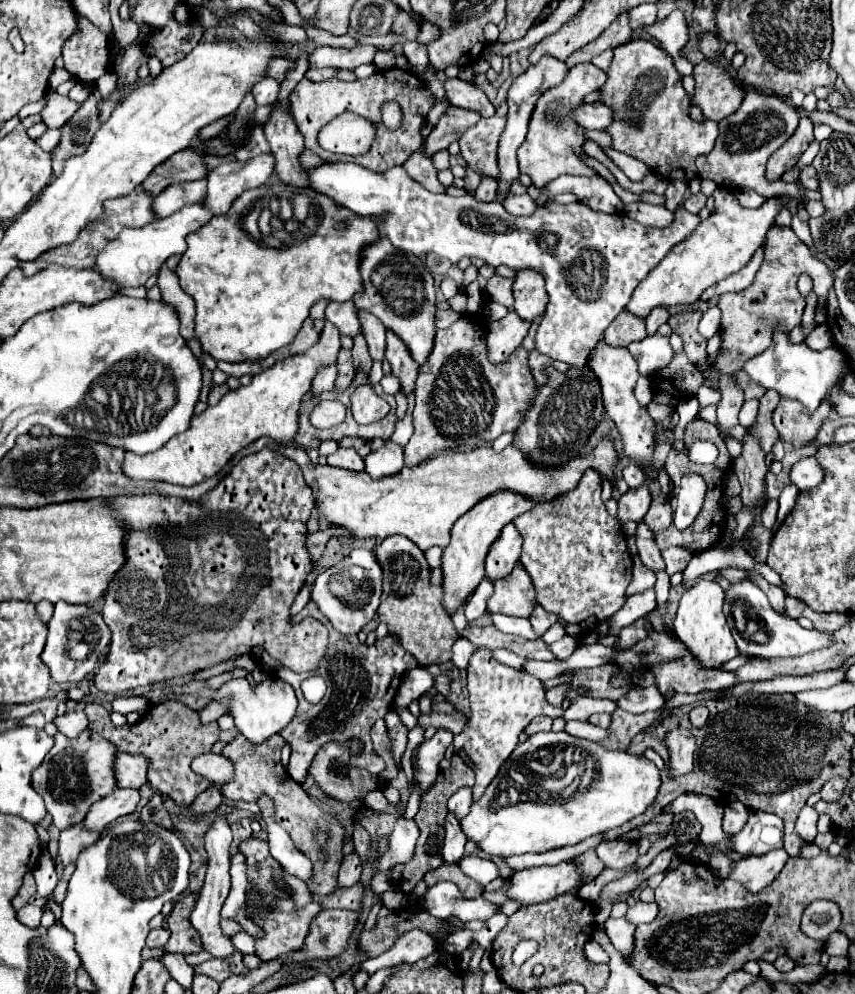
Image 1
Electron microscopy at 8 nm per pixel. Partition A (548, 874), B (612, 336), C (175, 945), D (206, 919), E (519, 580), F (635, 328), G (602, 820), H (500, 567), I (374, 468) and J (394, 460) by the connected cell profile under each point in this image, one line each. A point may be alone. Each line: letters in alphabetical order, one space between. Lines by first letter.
A
B F
C
D
E
G
H
I J

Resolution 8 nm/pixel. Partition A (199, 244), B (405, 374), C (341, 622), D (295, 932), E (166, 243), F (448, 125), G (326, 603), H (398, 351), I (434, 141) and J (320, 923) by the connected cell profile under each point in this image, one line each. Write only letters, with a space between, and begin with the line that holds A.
A
B H
C G
D
E
F I
J

